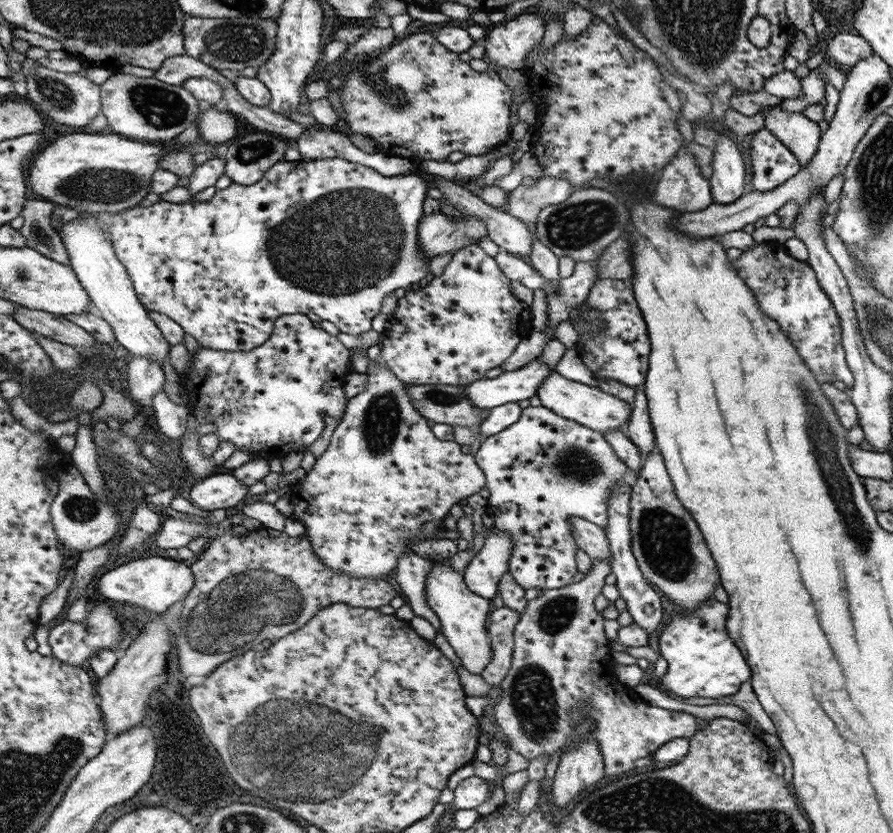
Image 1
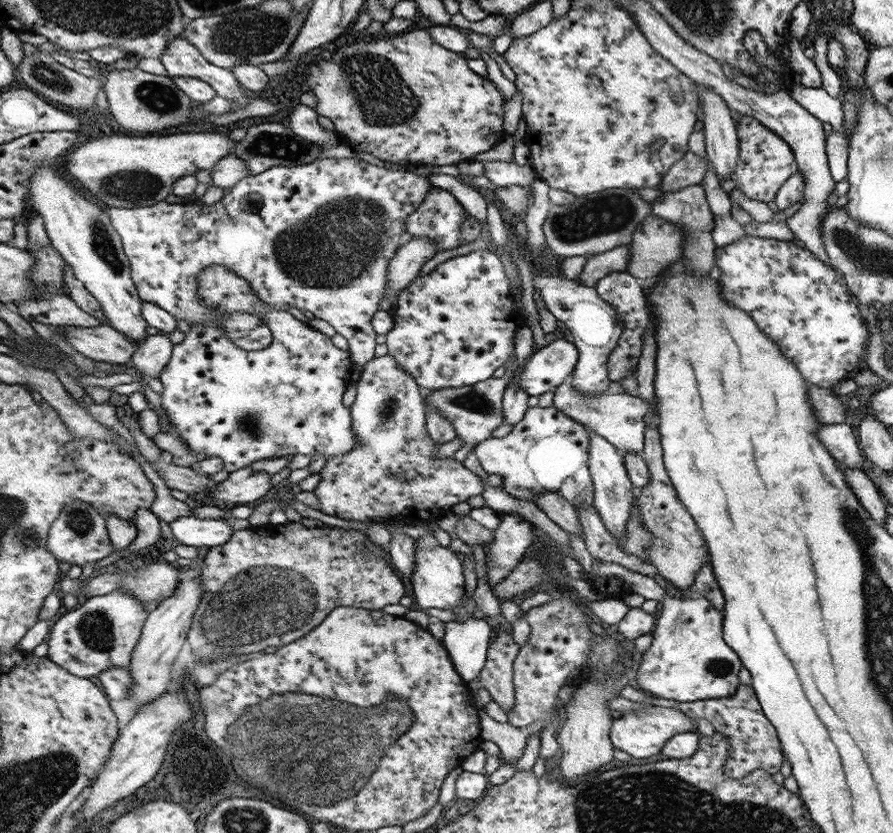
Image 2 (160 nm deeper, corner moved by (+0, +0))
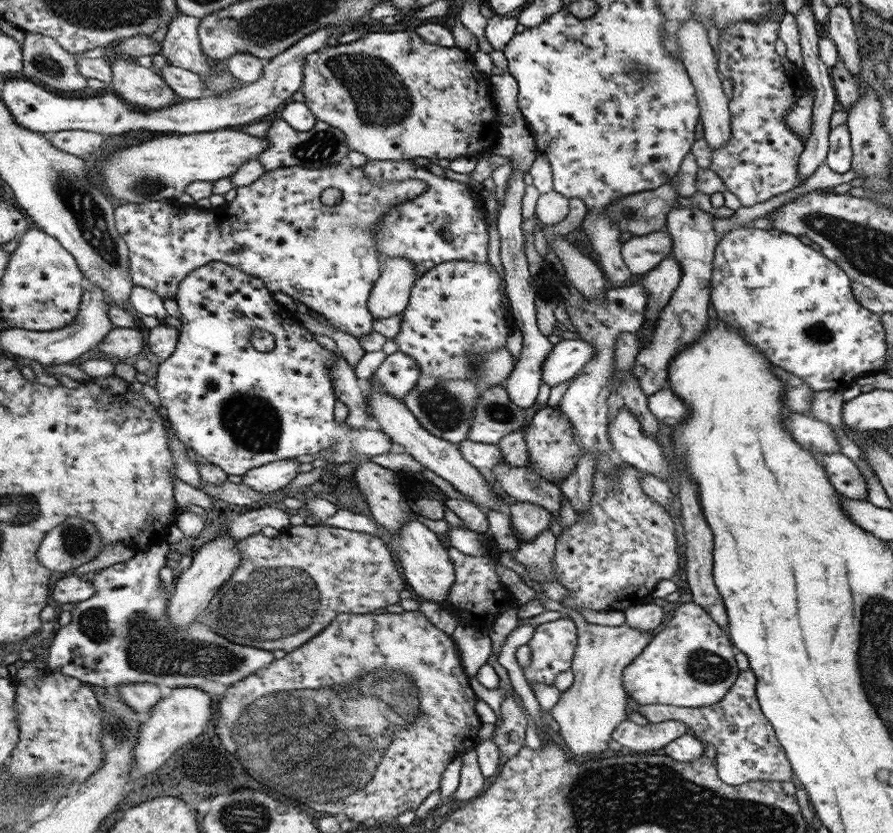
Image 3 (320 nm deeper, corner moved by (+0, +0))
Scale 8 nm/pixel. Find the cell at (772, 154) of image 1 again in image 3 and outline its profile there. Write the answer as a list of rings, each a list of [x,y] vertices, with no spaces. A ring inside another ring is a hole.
[[[782,4],[770,19],[764,19],[762,23],[736,23],[718,38],[717,71],[722,78],[732,80],[731,137],[723,147],[713,150],[709,169],[721,178],[724,188],[736,194],[744,207],[763,203],[803,183],[799,177],[799,160],[806,144],[788,126],[785,118],[809,91],[809,84],[802,74],[796,74],[798,66],[788,57],[778,56],[774,50],[785,13]]]

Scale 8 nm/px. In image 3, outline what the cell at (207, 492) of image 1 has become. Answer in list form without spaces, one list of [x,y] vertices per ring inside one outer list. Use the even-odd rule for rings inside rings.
[[[294,458],[268,463],[243,474],[243,482],[252,490],[267,494],[283,489],[298,475],[304,459]]]

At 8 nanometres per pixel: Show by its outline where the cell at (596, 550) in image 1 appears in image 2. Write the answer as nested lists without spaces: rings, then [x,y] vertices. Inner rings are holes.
[[[554,491],[544,493],[535,503],[560,529],[578,534],[583,539],[576,507],[560,493]]]

